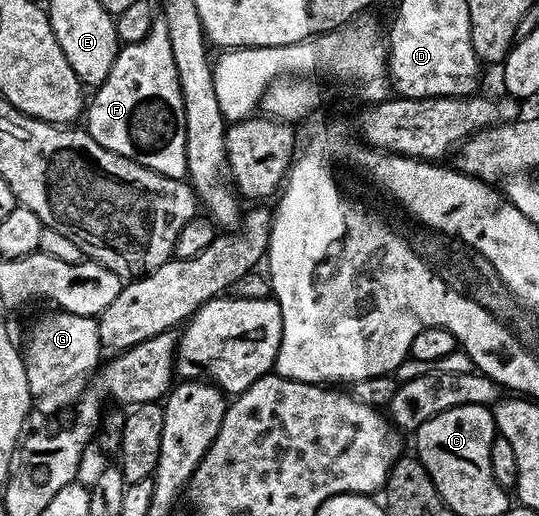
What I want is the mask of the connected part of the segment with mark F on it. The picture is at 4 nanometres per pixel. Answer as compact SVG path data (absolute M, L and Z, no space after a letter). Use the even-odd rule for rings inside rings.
M155 21L144 38L126 43L113 60L109 76L92 94L85 106L85 129L101 148L158 174L187 178L185 108L166 21Z

